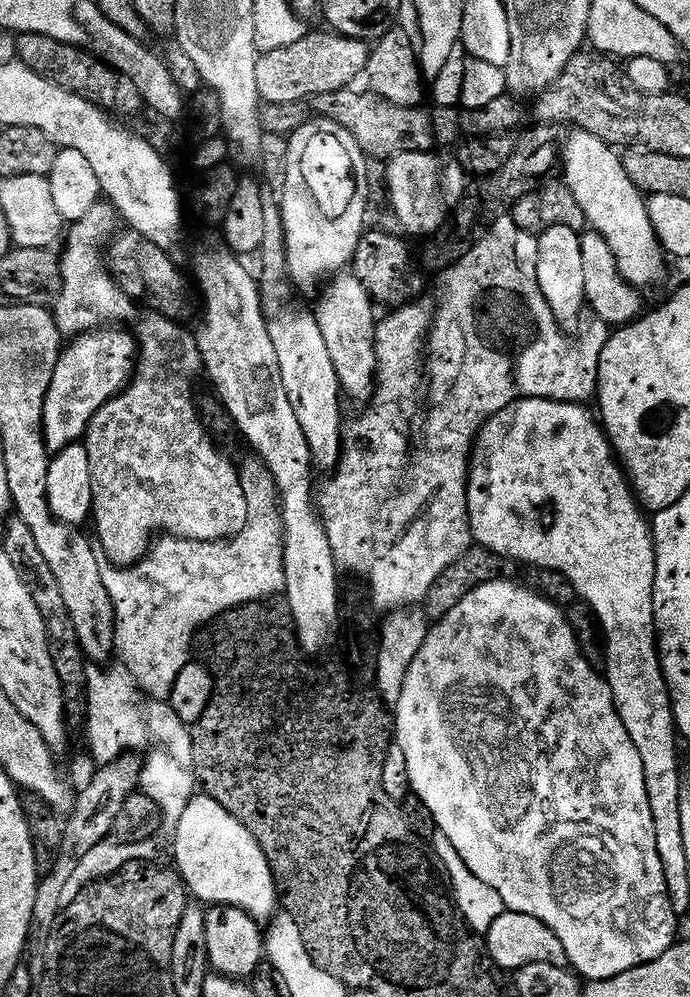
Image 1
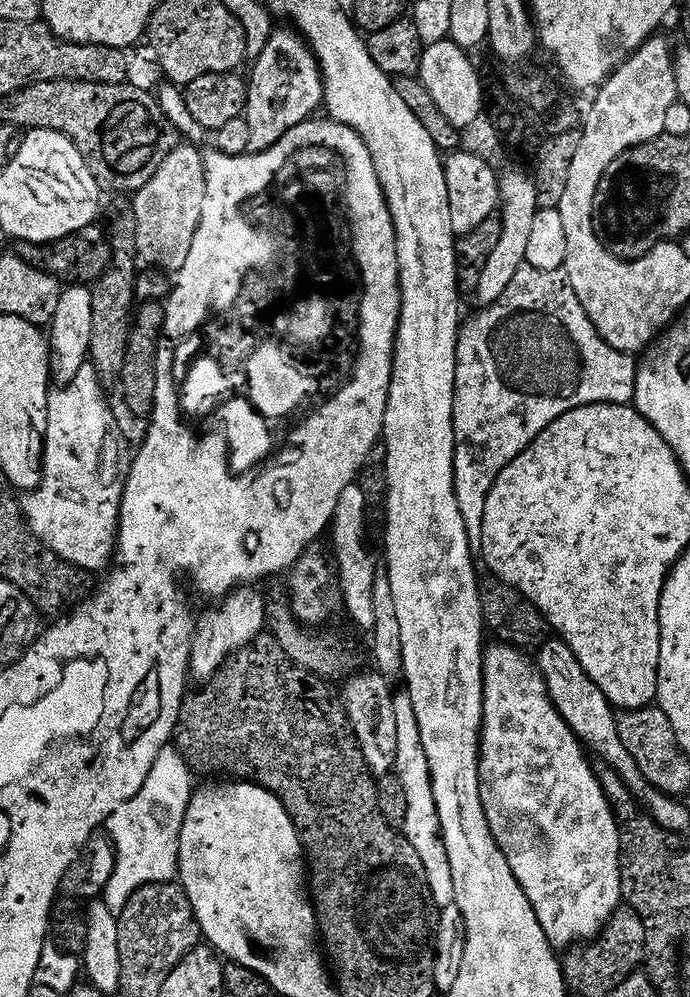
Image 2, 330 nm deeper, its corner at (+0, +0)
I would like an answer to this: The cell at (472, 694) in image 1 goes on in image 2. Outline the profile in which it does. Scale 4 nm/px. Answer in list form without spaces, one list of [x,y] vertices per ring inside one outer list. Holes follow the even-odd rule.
[[[499,642],[493,643],[484,653],[484,715],[480,730],[479,776],[480,776],[480,802],[484,807],[486,822],[492,831],[492,837],[496,839],[496,845],[500,853],[506,858],[508,869],[514,874],[514,878],[524,891],[524,897],[530,902],[534,914],[542,930],[546,934],[548,943],[556,950],[567,950],[581,942],[593,939],[615,915],[622,904],[620,890],[618,861],[616,855],[616,832],[613,832],[612,818],[605,808],[604,785],[592,773],[588,760],[584,757],[585,749],[581,741],[576,739],[568,723],[561,718],[560,712],[552,704],[548,697],[548,687],[544,684],[544,678],[534,667],[533,661],[524,657],[525,653],[519,648],[514,648]]]

